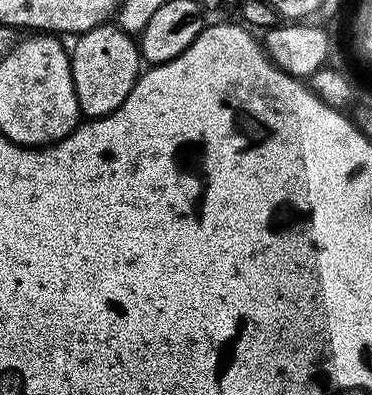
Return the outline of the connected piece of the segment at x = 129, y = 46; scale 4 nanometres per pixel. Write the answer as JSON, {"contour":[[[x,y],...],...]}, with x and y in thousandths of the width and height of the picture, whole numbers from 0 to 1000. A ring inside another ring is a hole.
{"contour":[[[277,61],[207,89],[196,106],[199,127],[194,116],[185,142],[212,281],[234,301],[277,299],[312,284],[312,273],[344,253],[344,233],[355,233],[387,167],[368,104],[315,61]]]}

